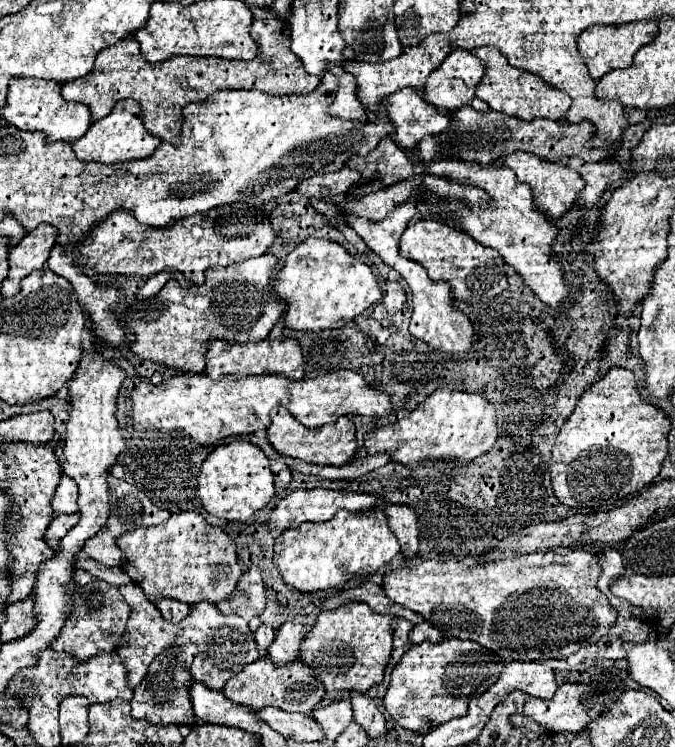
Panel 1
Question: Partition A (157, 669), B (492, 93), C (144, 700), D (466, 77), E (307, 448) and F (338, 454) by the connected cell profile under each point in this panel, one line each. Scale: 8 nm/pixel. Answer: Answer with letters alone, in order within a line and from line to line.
A C
B
D
E F

